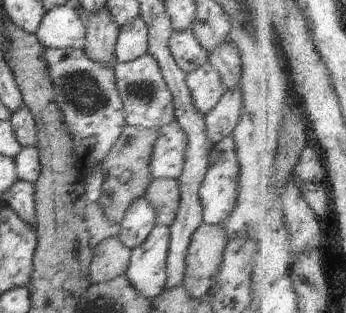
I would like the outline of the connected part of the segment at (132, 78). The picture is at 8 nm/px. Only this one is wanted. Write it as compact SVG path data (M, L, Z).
M146 53L131 62L119 61L114 67L114 77L124 104L126 126L159 129L175 119L172 94L168 91L160 66L152 54Z

